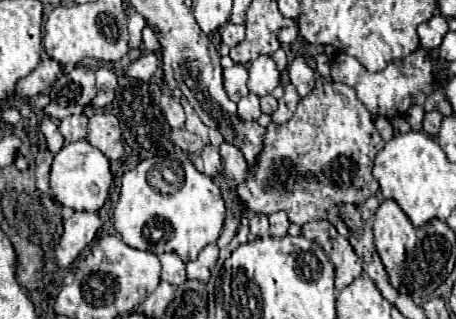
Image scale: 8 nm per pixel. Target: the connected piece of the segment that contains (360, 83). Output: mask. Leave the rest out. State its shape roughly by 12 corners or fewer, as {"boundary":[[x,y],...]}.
{"boundary":[[423,48],[369,72],[331,60],[333,82],[355,88],[373,116],[405,116],[437,88]]}

